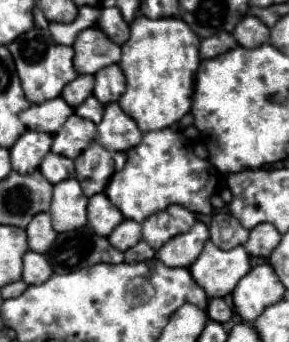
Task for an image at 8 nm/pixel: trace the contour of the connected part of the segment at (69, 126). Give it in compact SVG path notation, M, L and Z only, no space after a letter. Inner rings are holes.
M71 115L61 127L61 131L53 135L51 151L65 155L69 159L75 159L89 147L89 143L95 139L95 133L97 129L93 121Z

